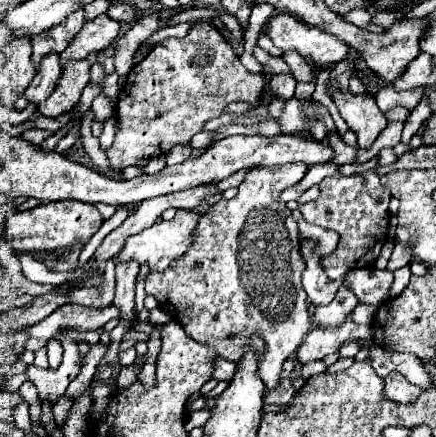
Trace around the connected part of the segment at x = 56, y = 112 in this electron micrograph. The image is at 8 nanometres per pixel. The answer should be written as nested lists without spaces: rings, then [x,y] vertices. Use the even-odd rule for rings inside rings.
[[[67,60],[61,72],[61,78],[51,92],[49,98],[39,102],[39,112],[47,118],[57,118],[61,114],[67,114],[73,110],[73,106],[79,102],[79,96],[83,88],[89,82],[89,62],[83,60]]]

